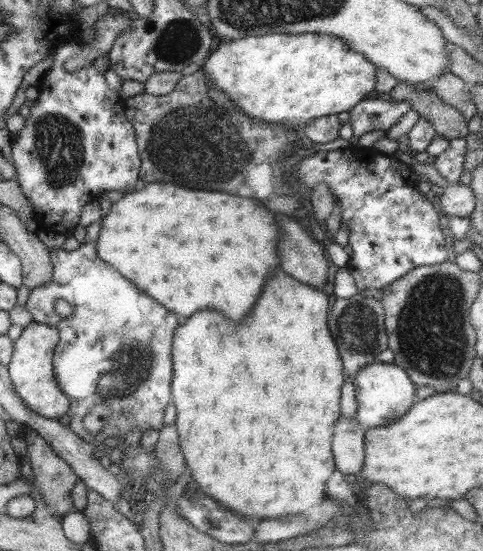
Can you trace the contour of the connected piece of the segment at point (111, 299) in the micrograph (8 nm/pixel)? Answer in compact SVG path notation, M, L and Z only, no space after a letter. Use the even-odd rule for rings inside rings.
M99 220L86 226L83 242L72 251L50 246L51 281L43 287L37 287L25 304L34 323L54 327L58 331L58 344L52 356L52 371L61 392L70 403L66 413L69 417L68 427L83 442L95 447L105 438L120 440L120 436L126 435L128 430L139 430L142 433L145 430L159 430L164 425L165 406L172 400L170 350L175 328L179 324L171 312L163 310L163 306L141 294L135 286L131 286L131 282L127 282L97 257L96 242L100 226ZM56 301L64 301L71 306L72 313L66 320L55 313ZM99 404L109 407L109 418L105 426L92 437L87 430L83 430L83 416L91 406Z

